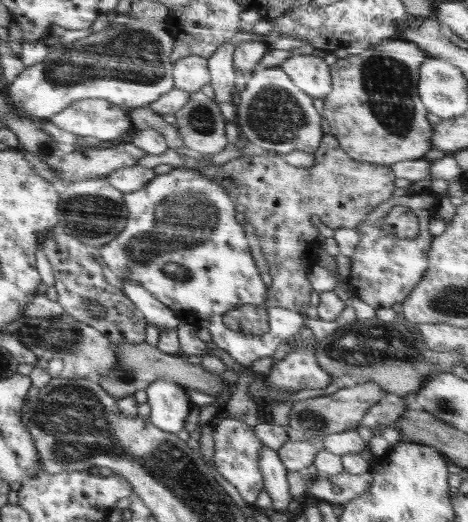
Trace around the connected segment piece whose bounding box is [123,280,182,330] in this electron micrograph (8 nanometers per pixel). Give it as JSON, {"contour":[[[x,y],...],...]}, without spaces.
{"contour":[[[124,280],[124,295],[142,312],[146,322],[161,329],[176,330],[181,322],[164,304],[134,280]]]}

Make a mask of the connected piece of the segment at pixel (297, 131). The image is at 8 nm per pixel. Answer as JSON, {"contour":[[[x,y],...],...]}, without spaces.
{"contour":[[[279,66],[257,68],[248,75],[246,88],[240,93],[240,103],[237,104],[237,115],[234,121],[242,136],[270,153],[286,155],[293,150],[315,153],[325,134],[322,133],[322,127],[320,127],[321,115],[314,108],[312,99],[311,96],[297,88]]]}

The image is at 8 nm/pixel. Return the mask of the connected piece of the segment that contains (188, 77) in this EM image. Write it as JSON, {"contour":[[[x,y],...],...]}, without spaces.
{"contour":[[[196,55],[188,56],[174,62],[172,76],[173,88],[185,90],[191,92],[191,94],[200,91],[203,86],[210,85],[211,74],[207,60]]]}

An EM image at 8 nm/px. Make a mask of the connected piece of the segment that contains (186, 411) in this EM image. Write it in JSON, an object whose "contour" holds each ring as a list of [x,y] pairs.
{"contour":[[[160,379],[151,382],[145,391],[152,410],[149,422],[153,426],[167,433],[178,433],[185,429],[193,406],[185,387]]]}

